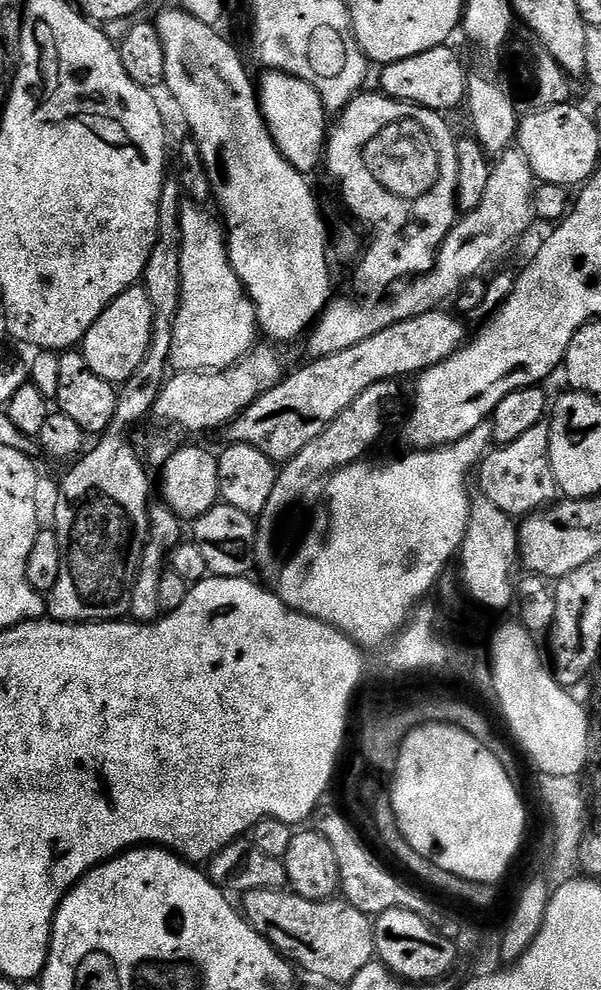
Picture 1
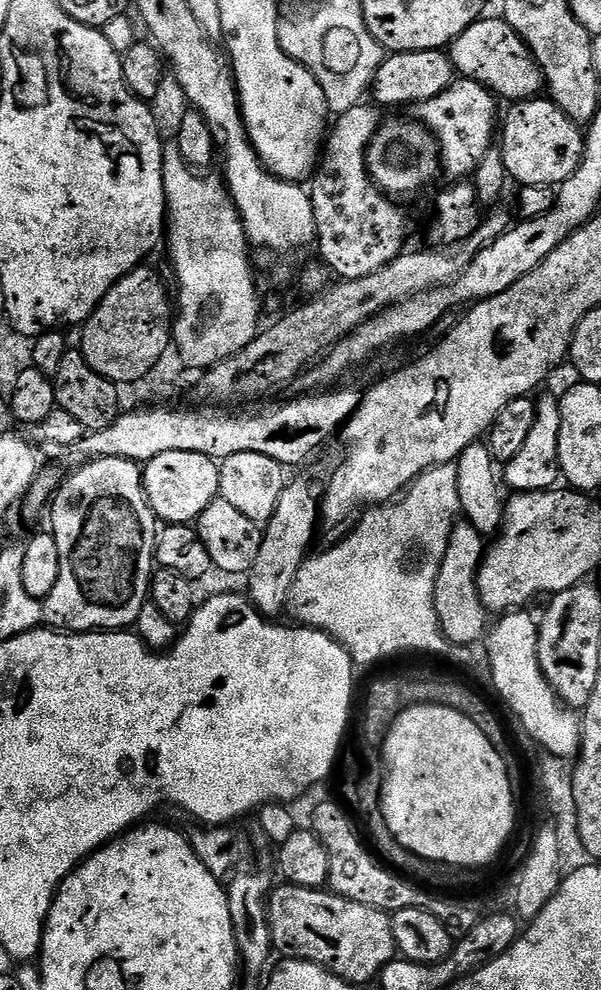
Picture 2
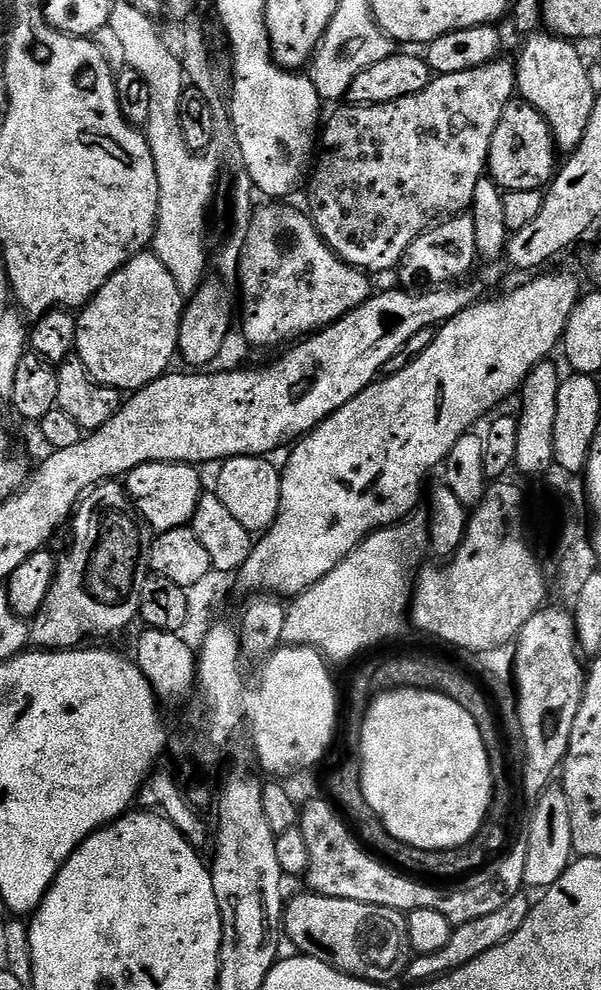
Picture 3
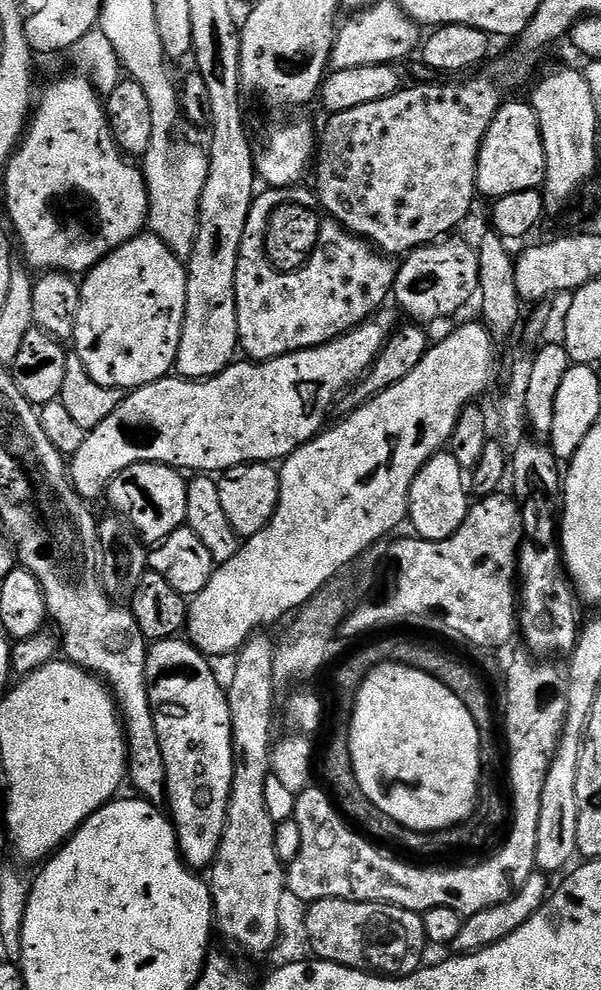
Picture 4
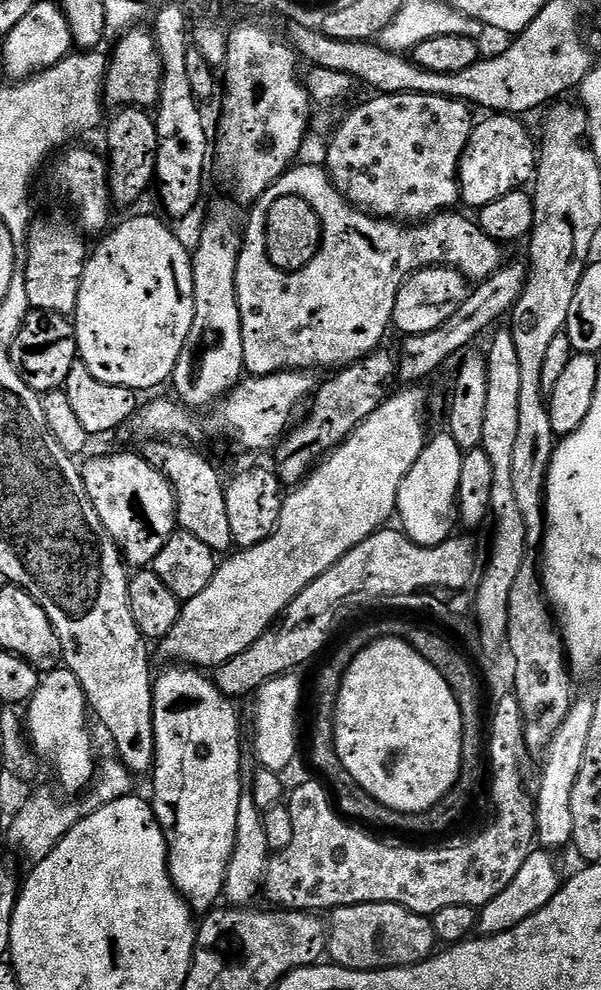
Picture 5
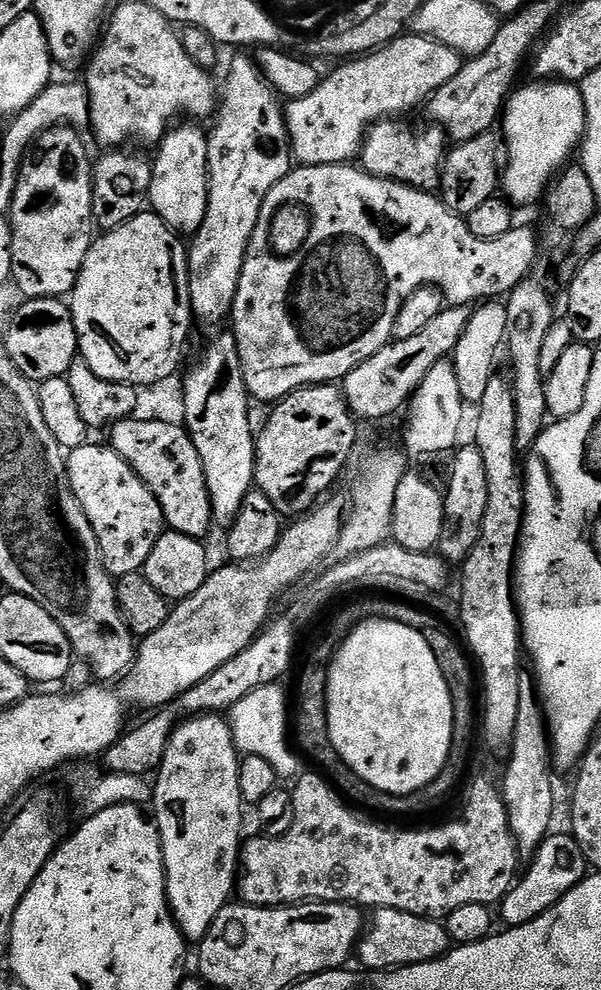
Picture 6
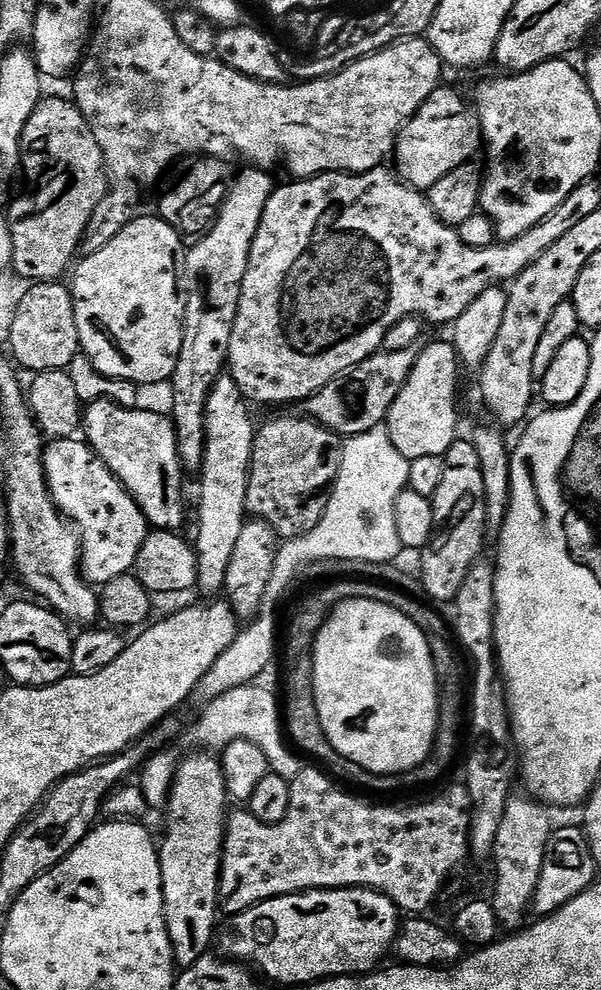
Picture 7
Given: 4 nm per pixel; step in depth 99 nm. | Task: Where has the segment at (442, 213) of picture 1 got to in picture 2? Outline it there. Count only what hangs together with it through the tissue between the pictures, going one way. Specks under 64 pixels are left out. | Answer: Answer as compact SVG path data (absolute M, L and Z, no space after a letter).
M409 120L381 123L368 144L368 174L381 192L393 198L401 198L407 192L422 191L442 172L440 147L436 145L436 139L423 124Z

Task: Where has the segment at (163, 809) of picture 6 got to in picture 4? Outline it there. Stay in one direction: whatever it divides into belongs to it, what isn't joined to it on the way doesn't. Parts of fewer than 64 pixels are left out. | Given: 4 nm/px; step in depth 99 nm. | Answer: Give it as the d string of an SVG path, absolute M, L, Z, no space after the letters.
M177 637L155 641L149 647L145 660L144 677L148 687L150 710L154 714L154 730L158 730L162 762L166 762L166 808L172 825L176 827L176 842L180 846L180 854L185 864L193 870L207 869L216 857L226 822L234 770L228 693L225 685L216 681L216 676L208 664L211 664L209 657L198 651L189 641Z

